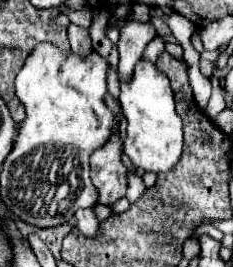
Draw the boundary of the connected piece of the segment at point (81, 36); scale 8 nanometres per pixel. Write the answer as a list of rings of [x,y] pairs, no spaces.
[[[69,23],[67,25],[67,33],[69,33],[69,43],[71,43],[71,49],[81,53],[81,55],[87,55],[87,51],[91,51],[91,37],[89,37],[89,29],[85,27],[79,27],[75,23]]]

